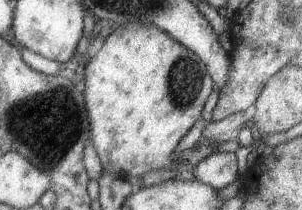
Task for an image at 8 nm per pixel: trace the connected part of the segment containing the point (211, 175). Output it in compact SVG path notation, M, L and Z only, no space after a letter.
M212 152L201 159L194 167L195 179L220 190L237 178L238 161L234 152Z

